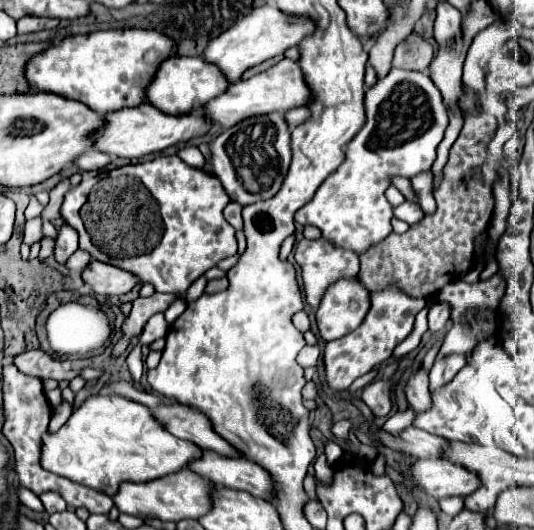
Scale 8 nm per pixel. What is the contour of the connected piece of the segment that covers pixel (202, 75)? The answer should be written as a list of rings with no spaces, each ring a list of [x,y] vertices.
[[[173,55],[173,57],[167,57],[157,67],[151,85],[147,85],[145,89],[145,101],[167,115],[187,115],[187,113],[199,111],[209,99],[225,93],[227,87],[229,87],[227,79],[215,65],[205,63],[201,57],[191,59],[191,57]]]

